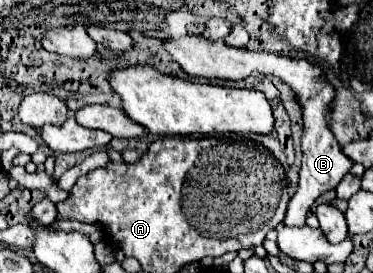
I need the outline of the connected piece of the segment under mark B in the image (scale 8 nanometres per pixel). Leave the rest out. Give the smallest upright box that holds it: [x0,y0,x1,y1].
[165,36,353,226]

